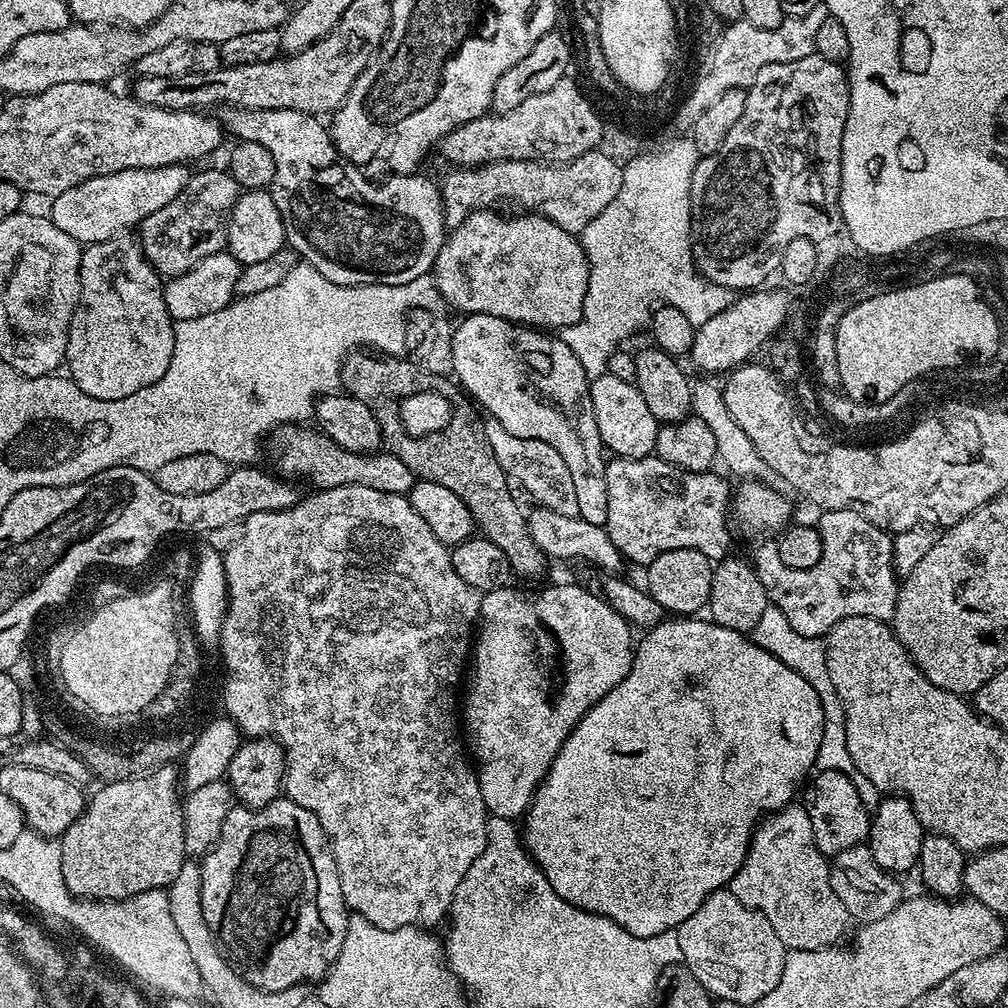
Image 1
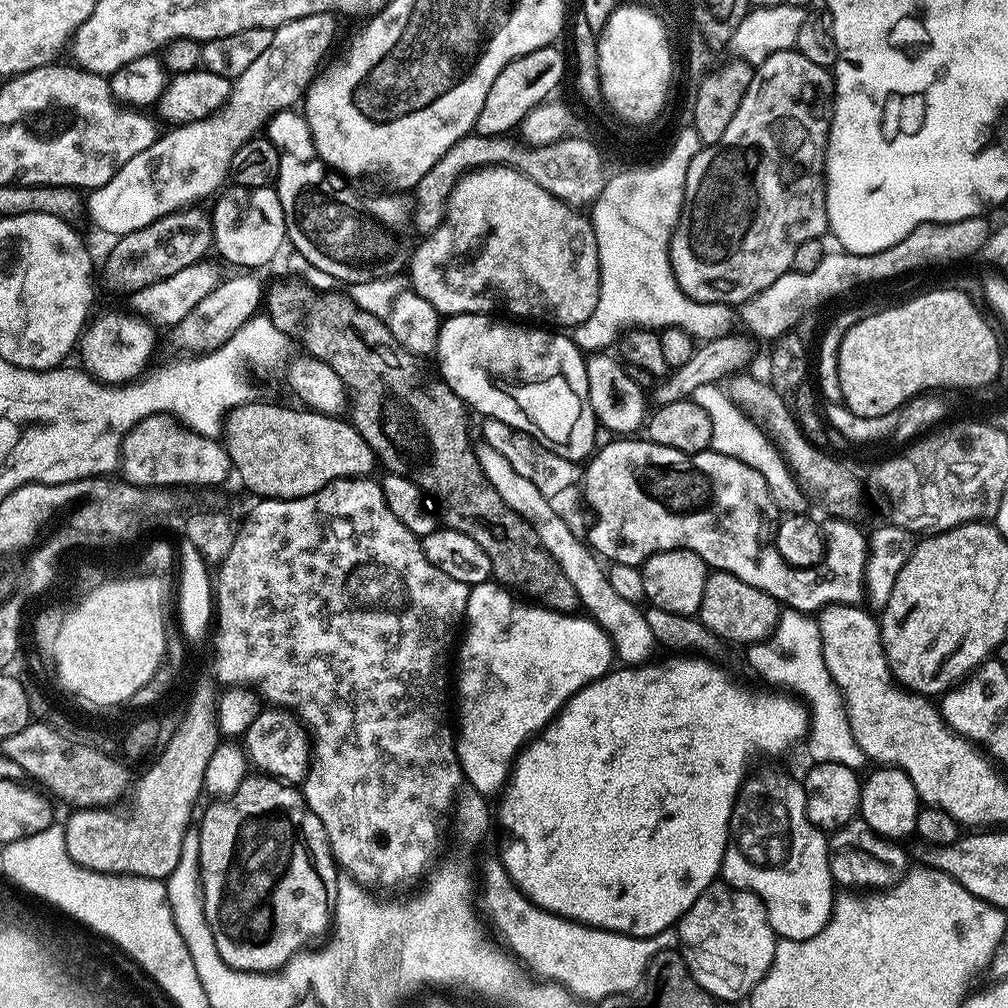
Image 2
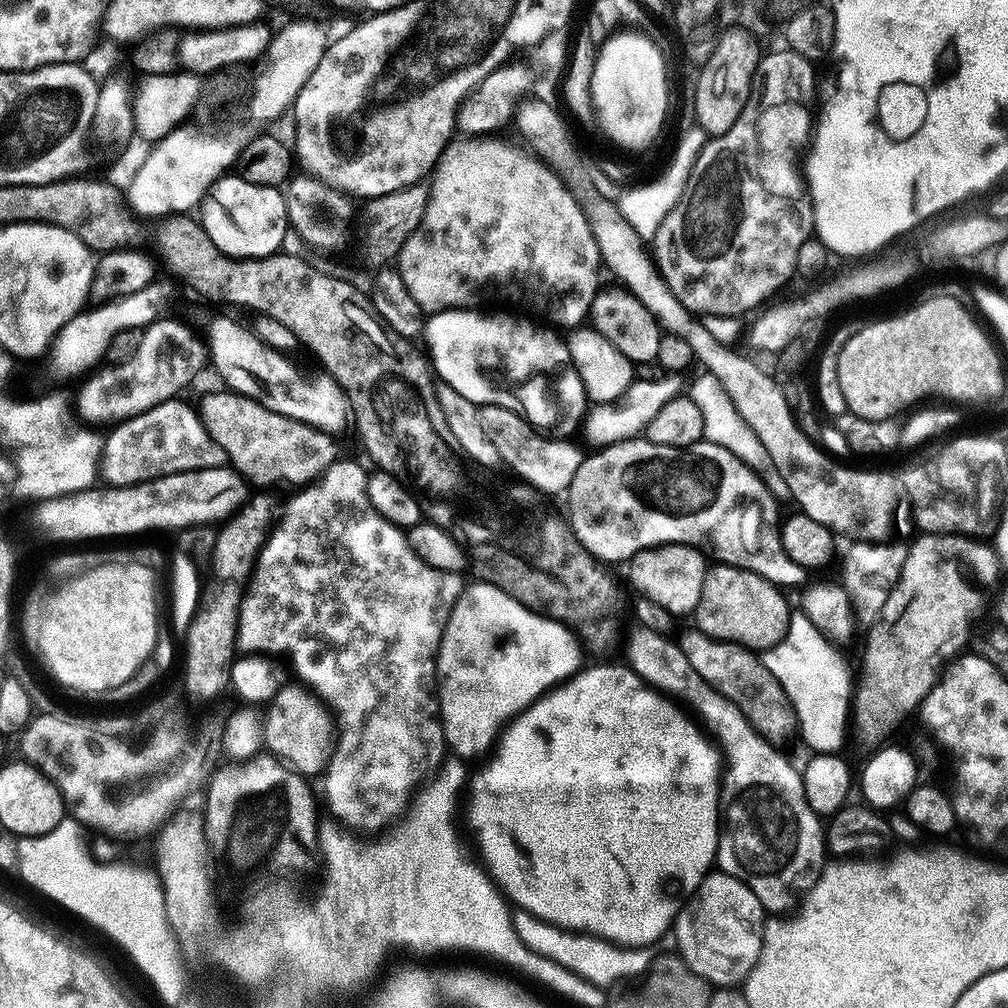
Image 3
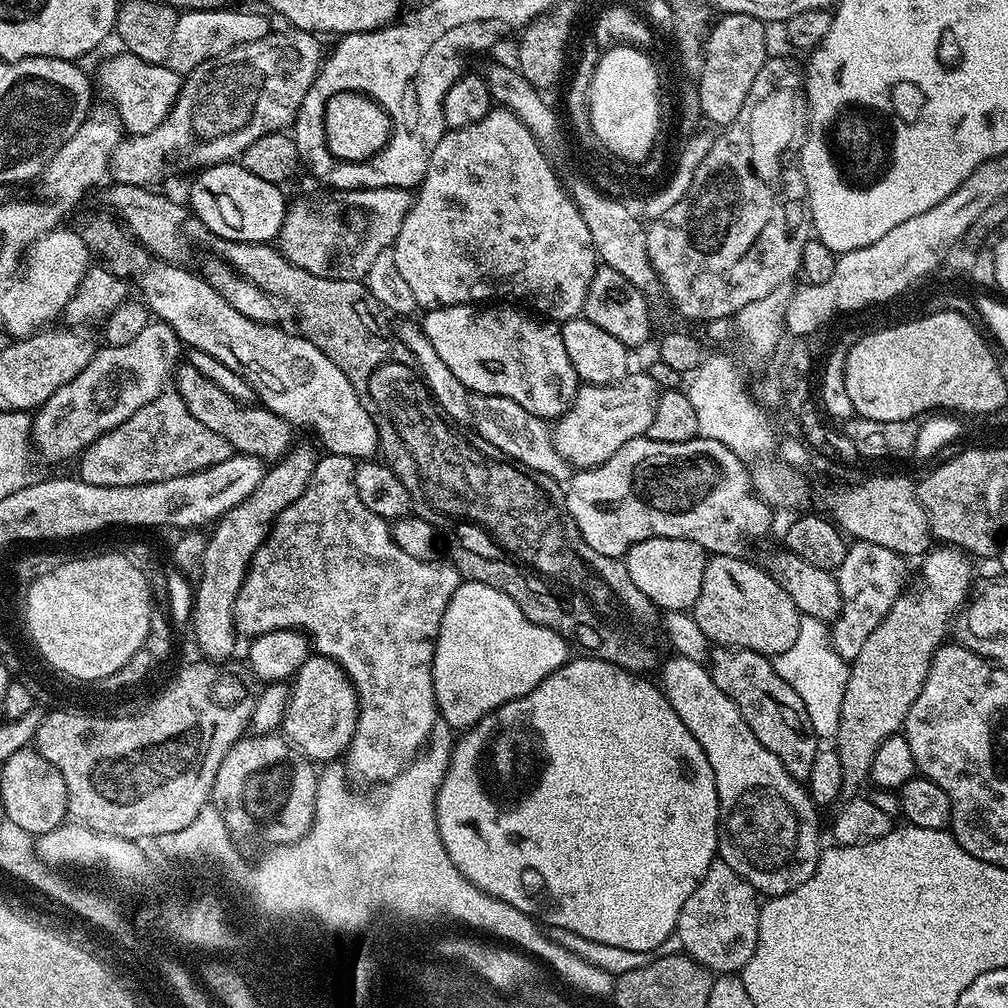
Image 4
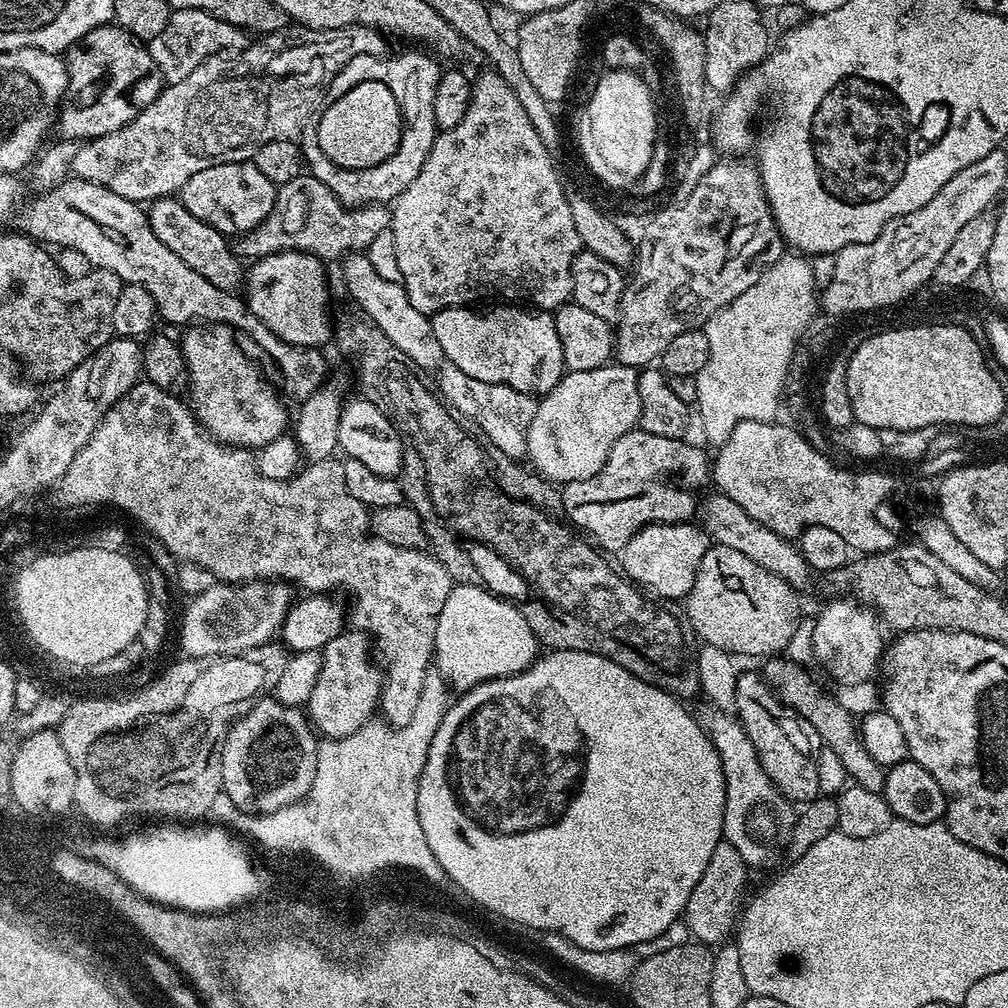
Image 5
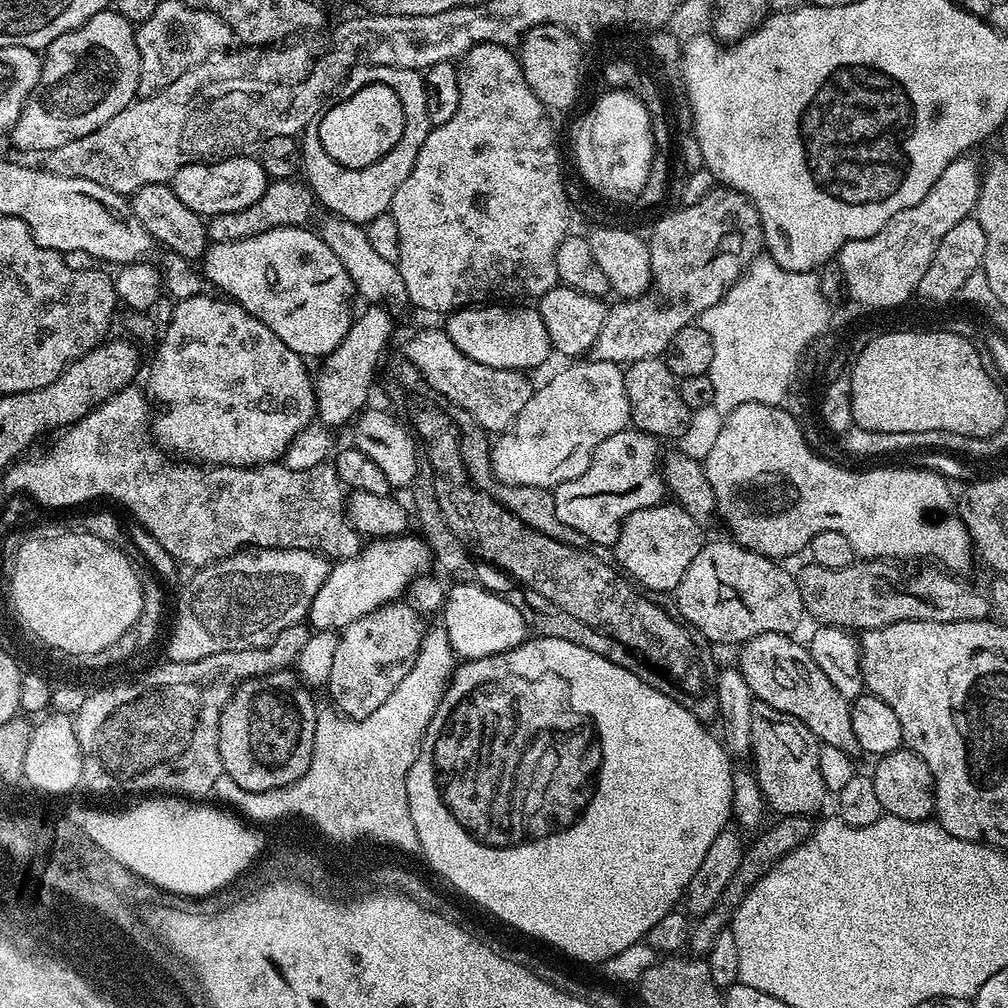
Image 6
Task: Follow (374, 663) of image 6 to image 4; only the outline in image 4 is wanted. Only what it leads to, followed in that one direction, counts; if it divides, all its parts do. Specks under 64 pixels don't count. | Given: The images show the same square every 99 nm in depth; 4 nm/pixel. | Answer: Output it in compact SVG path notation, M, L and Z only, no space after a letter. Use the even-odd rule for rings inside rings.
M319 654L309 655L308 661L302 665L290 684L288 704L282 723L282 732L289 744L313 762L336 762L347 753L350 742L356 733L356 719L360 713L360 701L356 698L356 688L345 676L335 660Z

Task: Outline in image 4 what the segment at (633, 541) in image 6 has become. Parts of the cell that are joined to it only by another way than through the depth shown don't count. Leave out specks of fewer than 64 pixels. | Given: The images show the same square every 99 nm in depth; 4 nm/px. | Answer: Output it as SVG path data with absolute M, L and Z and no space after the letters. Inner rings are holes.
M646 538L628 551L626 580L641 597L650 598L652 606L657 609L664 612L686 612L695 609L708 557L709 553L698 546L698 542L690 542L686 538Z

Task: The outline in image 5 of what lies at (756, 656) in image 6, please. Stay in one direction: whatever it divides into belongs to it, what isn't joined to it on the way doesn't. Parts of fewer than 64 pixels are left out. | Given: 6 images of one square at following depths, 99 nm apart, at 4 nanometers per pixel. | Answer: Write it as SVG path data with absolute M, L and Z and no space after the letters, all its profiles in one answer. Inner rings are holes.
M768 658L763 664L762 675L769 688L782 703L793 708L806 722L810 722L810 726L814 726L823 747L834 750L834 754L842 758L842 766L846 766L851 783L866 786L866 790L883 793L885 769L874 762L870 754L866 754L866 746L858 735L857 721L852 721L851 714L838 701L831 700L826 693L820 692L819 686L812 681L811 674L804 669L807 667L801 666L797 661L791 658Z

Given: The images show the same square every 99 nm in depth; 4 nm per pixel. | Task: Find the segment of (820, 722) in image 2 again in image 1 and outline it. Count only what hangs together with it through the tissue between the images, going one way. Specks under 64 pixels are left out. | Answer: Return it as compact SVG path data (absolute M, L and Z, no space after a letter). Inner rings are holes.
M771 606L762 610L762 618L758 618L758 626L754 626L750 639L758 646L762 646L762 650L774 654L774 658L778 658L787 668L802 674L802 678L806 678L806 682L810 682L810 686L814 686L815 692L818 693L824 711L824 729L822 730L822 746L818 746L816 755L816 768L822 772L838 770L846 774L846 778L854 782L854 790L858 790L862 802L869 806L875 805L878 793L874 782L870 782L870 778L866 778L866 774L862 774L862 770L854 766L854 758L850 758L850 750L846 750L846 714L838 698L838 690L834 690L834 682L830 682L830 670L826 670L828 654L825 641L815 636L798 634L798 630L794 630L794 626L786 622L786 614L782 614L780 608Z

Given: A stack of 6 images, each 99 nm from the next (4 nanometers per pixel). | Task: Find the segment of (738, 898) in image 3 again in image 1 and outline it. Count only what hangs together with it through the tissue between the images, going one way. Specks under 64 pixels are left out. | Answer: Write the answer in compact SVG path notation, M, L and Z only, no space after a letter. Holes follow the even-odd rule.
M721 890L710 894L675 931L678 946L682 946L682 963L716 1000L755 1006L782 978L786 955L782 938L774 934L774 926L766 922L761 912L738 902L732 892Z

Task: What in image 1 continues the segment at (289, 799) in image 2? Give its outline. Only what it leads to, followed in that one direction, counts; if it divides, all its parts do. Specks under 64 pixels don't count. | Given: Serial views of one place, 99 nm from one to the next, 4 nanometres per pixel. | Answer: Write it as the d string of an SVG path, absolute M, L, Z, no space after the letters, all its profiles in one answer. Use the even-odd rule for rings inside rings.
M277 798L261 808L246 808L243 806L234 806L226 816L222 824L221 836L217 842L202 857L200 864L200 873L202 874L202 911L205 914L206 922L209 923L212 935L219 947L222 949L227 961L240 973L240 976L246 982L250 982L256 988L261 988L264 992L277 992L292 988L295 984L305 982L319 982L331 968L332 963L338 958L338 954L344 945L346 930L348 929L348 917L350 909L344 903L342 886L338 878L338 866L336 859L332 857L329 851L330 843L328 836L322 830L318 818L306 806L298 806L298 802L287 798ZM270 856L286 856L290 862L274 862Z

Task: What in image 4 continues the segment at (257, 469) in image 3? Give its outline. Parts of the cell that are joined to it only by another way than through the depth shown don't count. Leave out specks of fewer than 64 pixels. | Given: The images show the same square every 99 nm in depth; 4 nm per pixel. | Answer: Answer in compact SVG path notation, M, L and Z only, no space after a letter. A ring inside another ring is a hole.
M184 362L177 367L174 373L174 390L182 398L182 402L186 402L186 410L194 414L199 424L206 426L206 430L214 430L214 434L222 434L222 438L230 442L233 453L257 456L265 462L276 462L293 447L293 425L269 408L255 403L239 404L222 385L203 376L192 364Z

